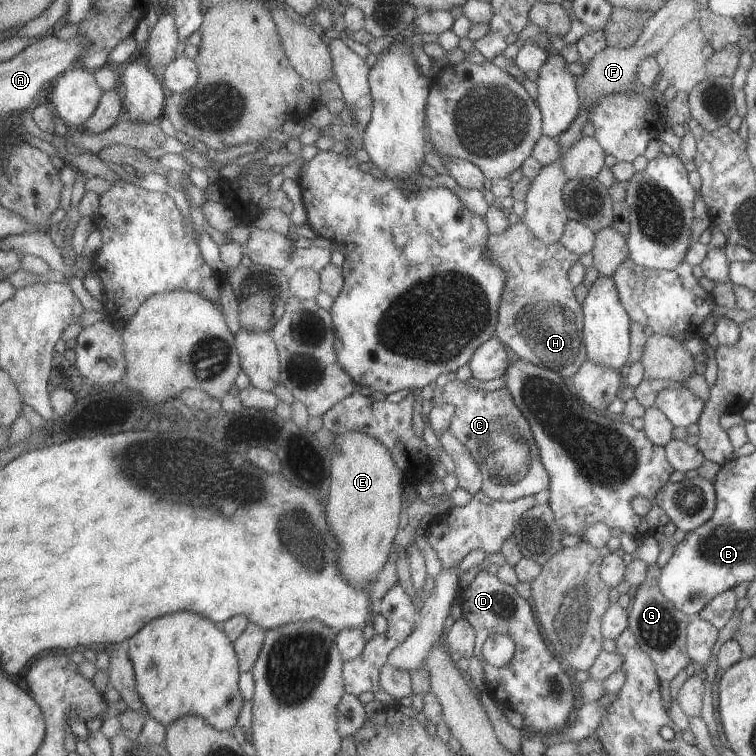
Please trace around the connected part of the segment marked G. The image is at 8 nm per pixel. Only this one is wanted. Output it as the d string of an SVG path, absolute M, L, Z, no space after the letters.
M655 563L646 565L644 579L630 592L628 629L637 641L637 646L652 660L657 678L670 681L690 662L686 653L686 626L693 620L693 616L677 610L670 600L661 594L658 587L659 575L659 566Z

